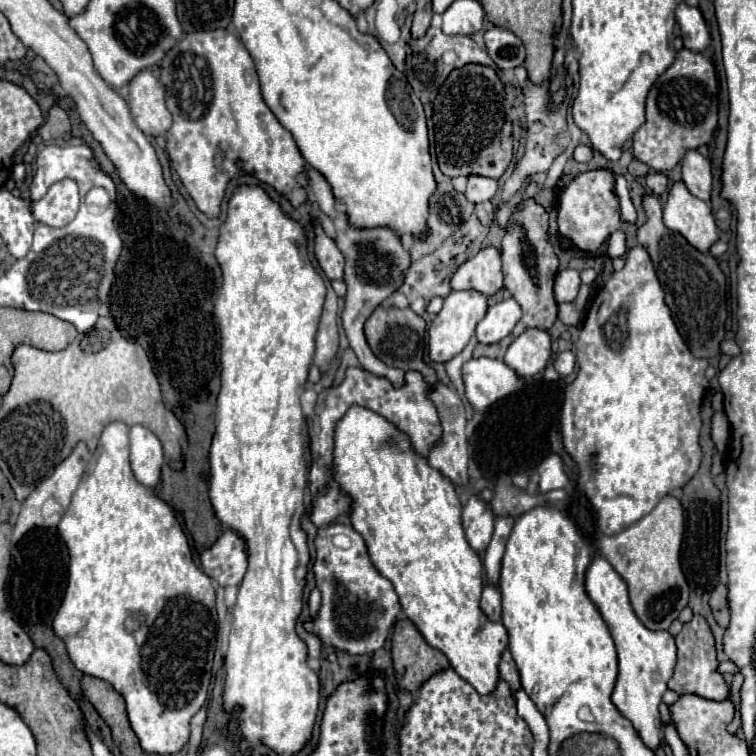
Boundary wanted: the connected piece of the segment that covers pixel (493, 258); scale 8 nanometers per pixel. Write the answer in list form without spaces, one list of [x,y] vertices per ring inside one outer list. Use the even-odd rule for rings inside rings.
[[[485,246],[473,258],[463,262],[453,278],[453,290],[479,290],[485,296],[493,296],[503,286],[501,274],[501,252],[493,246]]]

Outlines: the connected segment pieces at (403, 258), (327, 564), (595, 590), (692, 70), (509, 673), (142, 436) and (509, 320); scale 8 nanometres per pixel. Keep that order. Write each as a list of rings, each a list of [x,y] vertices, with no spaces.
[[[307,168],[305,172],[305,178],[309,182],[309,188],[311,188],[311,196],[313,200],[319,204],[321,212],[325,216],[329,216],[335,224],[335,244],[337,248],[341,250],[341,254],[345,256],[345,284],[347,284],[347,296],[345,296],[345,308],[343,308],[343,314],[341,314],[341,320],[343,320],[343,328],[345,328],[345,334],[349,338],[349,346],[353,348],[353,352],[357,354],[361,366],[377,376],[385,376],[389,378],[395,386],[401,386],[403,384],[403,370],[397,370],[397,368],[389,368],[385,366],[381,360],[377,360],[371,352],[371,348],[367,346],[367,340],[365,340],[365,334],[363,334],[363,324],[365,320],[371,316],[371,312],[389,296],[393,294],[401,282],[403,282],[403,274],[405,270],[409,268],[411,264],[411,258],[409,258],[409,252],[403,250],[401,246],[401,240],[399,236],[389,230],[389,228],[351,228],[349,222],[347,222],[347,216],[337,212],[335,210],[335,200],[333,200],[333,194],[331,194],[331,186],[327,184],[327,180],[313,168]]]
[[[329,524],[319,530],[319,554],[313,562],[315,584],[321,590],[321,606],[315,618],[303,624],[303,628],[317,636],[325,646],[333,646],[345,654],[371,654],[379,650],[399,612],[399,596],[393,584],[377,572],[371,564],[365,540],[345,524]]]
[[[595,556],[595,560],[591,562],[585,574],[585,588],[589,598],[599,608],[603,620],[607,622],[619,656],[619,674],[611,694],[611,702],[621,712],[621,716],[625,716],[633,724],[643,744],[649,746],[649,750],[657,752],[663,738],[663,722],[657,708],[663,692],[667,690],[667,680],[673,676],[673,668],[677,662],[675,638],[669,632],[647,630],[639,622],[631,608],[625,582],[619,578],[619,574],[611,568],[611,564],[603,556]]]
[[[681,48],[675,62],[657,78],[647,96],[647,122],[633,134],[633,156],[657,172],[675,168],[685,150],[695,150],[711,142],[717,126],[717,78],[709,58]]]
[[[509,650],[503,652],[503,658],[501,658],[501,676],[503,680],[511,686],[511,690],[521,690],[521,676],[519,676],[519,670],[517,670],[517,664],[513,662],[513,656],[509,654]]]
[[[131,426],[129,442],[131,442],[131,468],[135,478],[143,486],[153,488],[159,482],[161,466],[165,460],[159,438],[145,426]]]
[[[515,298],[501,300],[487,310],[485,318],[477,324],[475,336],[481,344],[495,344],[513,330],[519,318],[521,318],[521,306],[517,306],[517,300]]]

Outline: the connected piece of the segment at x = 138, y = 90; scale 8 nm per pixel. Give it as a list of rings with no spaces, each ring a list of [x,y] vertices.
[[[141,70],[129,84],[129,108],[135,124],[147,136],[161,136],[171,126],[165,106],[165,86],[149,70]]]

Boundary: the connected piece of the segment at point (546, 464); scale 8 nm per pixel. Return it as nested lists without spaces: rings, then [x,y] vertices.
[[[549,454],[539,466],[539,474],[541,474],[539,488],[543,492],[553,490],[553,488],[565,488],[569,484],[569,478],[563,470],[563,460],[559,454]]]

